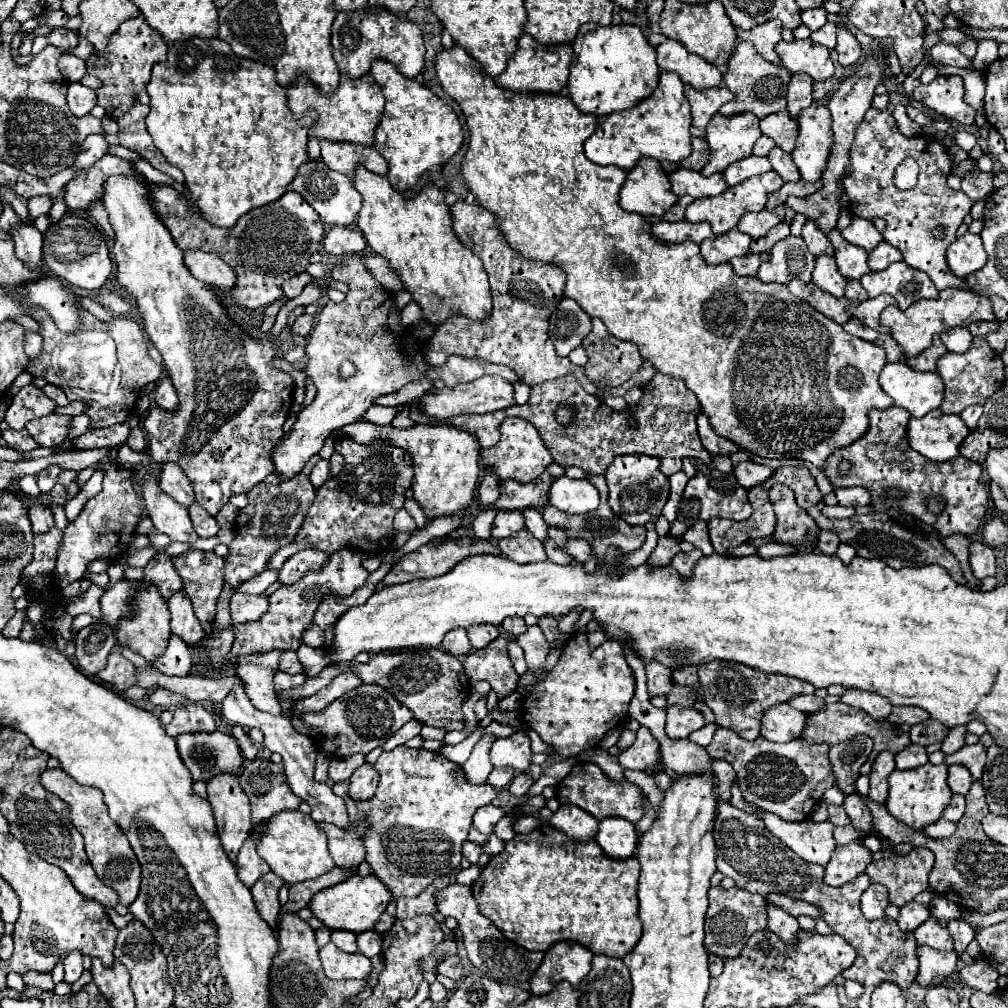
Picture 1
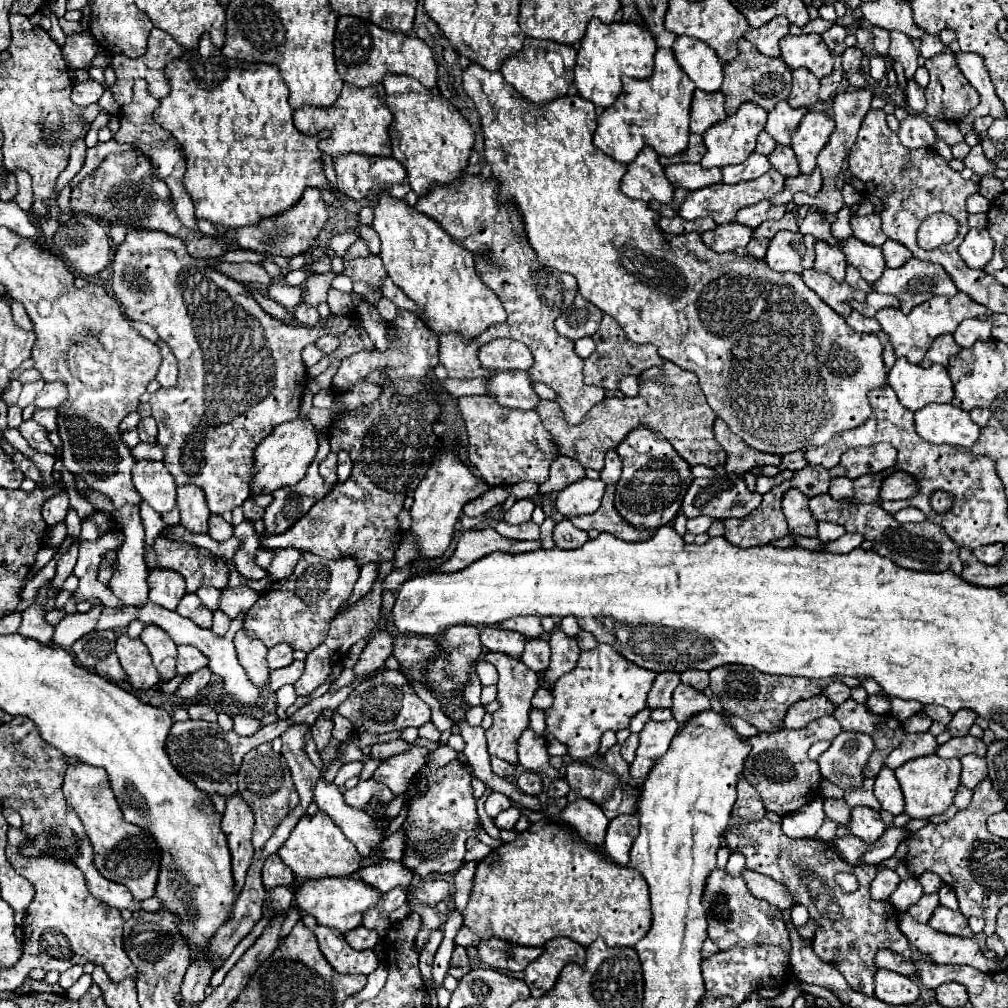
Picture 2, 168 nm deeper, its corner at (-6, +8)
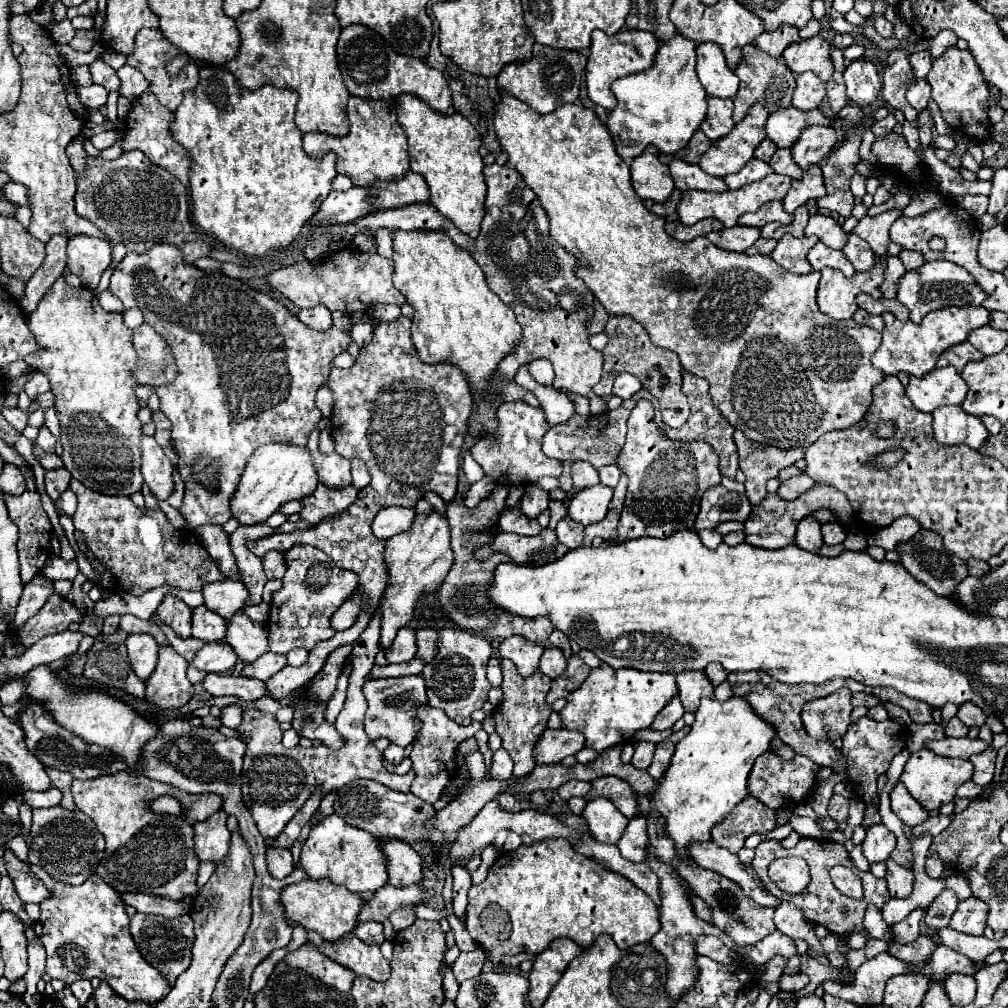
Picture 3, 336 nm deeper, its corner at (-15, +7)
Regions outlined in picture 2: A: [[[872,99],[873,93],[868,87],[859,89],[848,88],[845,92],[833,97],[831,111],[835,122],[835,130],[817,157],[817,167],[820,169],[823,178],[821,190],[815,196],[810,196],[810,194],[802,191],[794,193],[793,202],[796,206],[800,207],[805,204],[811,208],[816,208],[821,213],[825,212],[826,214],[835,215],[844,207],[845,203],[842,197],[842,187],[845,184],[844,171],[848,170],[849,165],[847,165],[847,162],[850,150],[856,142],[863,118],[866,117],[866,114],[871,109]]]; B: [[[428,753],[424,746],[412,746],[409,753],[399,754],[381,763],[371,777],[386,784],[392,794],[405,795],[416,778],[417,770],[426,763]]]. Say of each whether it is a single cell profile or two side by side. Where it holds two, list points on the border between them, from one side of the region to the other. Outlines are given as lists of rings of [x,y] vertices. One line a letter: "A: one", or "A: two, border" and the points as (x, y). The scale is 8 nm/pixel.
A: one
B: one

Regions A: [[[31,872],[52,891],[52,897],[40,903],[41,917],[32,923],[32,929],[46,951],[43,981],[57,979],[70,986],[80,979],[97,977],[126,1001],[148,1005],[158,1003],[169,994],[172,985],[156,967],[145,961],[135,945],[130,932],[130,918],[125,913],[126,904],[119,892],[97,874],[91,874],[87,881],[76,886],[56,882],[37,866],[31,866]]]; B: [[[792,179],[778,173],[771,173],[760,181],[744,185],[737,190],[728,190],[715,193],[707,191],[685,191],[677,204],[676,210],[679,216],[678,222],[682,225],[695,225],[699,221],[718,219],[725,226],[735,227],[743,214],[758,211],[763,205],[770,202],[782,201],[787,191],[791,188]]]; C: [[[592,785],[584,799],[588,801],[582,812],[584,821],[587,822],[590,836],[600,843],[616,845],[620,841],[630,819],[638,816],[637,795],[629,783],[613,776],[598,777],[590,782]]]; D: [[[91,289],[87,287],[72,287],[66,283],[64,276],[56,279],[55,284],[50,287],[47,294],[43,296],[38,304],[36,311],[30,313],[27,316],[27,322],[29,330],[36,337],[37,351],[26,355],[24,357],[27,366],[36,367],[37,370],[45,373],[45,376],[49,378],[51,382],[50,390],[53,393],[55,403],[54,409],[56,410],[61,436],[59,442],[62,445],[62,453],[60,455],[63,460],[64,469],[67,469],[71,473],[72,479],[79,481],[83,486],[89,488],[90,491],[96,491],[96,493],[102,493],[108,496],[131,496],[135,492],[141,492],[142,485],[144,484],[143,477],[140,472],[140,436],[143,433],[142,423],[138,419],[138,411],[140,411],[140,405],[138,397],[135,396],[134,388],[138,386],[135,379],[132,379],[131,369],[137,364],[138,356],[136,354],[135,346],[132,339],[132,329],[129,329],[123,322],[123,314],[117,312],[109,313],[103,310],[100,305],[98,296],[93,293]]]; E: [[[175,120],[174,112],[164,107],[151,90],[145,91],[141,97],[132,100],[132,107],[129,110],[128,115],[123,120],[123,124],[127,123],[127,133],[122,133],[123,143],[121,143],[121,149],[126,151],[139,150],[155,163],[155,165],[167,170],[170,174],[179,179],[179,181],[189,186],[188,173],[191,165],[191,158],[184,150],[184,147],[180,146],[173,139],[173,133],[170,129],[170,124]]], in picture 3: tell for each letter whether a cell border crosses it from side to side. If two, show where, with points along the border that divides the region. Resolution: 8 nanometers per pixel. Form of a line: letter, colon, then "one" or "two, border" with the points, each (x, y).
A: one
B: one
C: two, border (588, 801), (597, 797), (606, 797), (629, 819)
D: one
E: one

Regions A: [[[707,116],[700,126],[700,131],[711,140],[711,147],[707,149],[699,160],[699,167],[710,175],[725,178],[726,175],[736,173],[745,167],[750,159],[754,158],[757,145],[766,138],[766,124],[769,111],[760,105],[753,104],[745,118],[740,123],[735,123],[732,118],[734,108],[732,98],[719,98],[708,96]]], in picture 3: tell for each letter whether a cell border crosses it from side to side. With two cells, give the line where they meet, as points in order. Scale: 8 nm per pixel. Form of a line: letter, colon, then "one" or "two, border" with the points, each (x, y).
A: two, border (736, 124), (725, 136), (711, 141)

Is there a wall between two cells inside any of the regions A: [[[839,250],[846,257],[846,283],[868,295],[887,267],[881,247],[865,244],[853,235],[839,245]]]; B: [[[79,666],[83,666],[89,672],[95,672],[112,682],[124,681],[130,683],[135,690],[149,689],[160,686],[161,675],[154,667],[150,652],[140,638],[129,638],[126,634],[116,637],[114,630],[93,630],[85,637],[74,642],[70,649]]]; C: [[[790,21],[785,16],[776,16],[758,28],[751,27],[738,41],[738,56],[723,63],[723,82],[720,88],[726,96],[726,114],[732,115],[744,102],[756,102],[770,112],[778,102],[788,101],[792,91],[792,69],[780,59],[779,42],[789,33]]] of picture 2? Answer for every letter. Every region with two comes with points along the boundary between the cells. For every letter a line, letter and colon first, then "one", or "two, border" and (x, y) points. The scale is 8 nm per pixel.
A: two, border (847, 265), (852, 265), (872, 285)
B: two, border (117, 638), (114, 643), (114, 651), (125, 679)
C: two, border (743, 37), (760, 52), (779, 58)

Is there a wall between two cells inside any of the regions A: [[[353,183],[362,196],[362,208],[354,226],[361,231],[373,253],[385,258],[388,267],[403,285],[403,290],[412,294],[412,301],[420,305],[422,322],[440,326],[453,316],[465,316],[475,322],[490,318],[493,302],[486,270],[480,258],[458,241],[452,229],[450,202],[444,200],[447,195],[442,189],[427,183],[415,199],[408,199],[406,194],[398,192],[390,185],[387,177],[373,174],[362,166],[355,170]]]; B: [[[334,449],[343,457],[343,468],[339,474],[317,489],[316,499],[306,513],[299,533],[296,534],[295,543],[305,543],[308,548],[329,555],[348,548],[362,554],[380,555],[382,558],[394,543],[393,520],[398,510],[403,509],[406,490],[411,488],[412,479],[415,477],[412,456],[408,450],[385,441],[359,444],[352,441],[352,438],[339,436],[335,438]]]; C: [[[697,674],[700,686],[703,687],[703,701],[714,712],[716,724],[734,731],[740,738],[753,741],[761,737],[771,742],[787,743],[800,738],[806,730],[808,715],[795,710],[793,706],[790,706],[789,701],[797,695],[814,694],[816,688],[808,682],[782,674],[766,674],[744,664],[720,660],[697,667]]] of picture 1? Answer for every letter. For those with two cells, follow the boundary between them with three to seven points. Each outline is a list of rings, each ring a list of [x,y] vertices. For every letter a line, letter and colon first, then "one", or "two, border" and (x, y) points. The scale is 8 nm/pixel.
A: one
B: one
C: two, border (788, 703), (776, 704), (763, 713), (760, 725), (761, 736)

